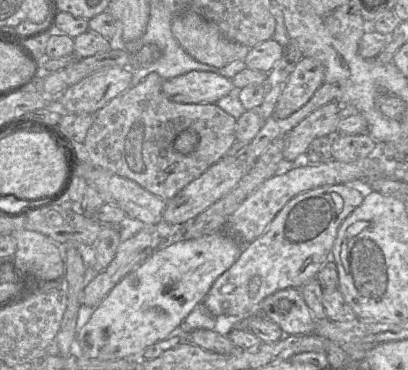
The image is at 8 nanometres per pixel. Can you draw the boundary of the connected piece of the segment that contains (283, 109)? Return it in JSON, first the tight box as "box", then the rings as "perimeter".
{"box":[272,57,325,119],"perimeter":[[[303,57],[290,74],[272,116],[285,119],[304,106],[324,83],[325,68],[314,58]]]}

